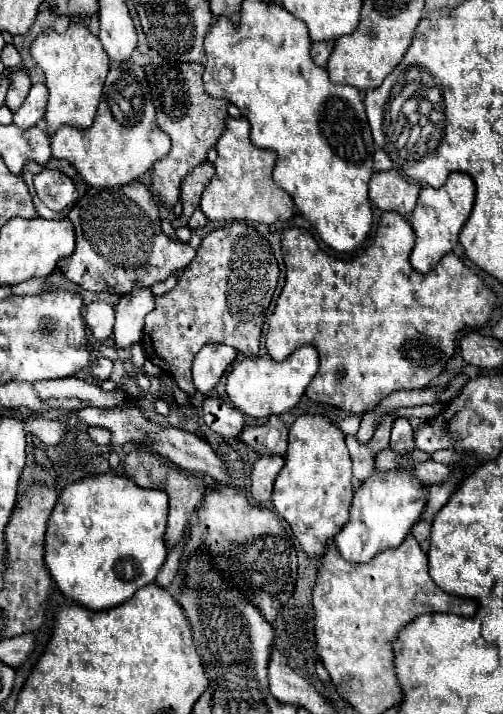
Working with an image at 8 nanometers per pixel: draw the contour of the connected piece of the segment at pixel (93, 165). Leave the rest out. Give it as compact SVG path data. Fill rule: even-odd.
M128 62L122 64L122 68L110 68L92 128L86 132L60 128L50 138L50 144L52 156L68 160L90 186L112 188L142 178L154 162L170 152L170 140L156 124L156 112L142 66Z

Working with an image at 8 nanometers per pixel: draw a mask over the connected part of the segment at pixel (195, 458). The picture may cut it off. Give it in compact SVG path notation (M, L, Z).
M130 398L124 408L114 408L114 410L104 410L104 408L84 408L84 410L78 410L78 418L80 422L88 424L88 426L104 426L112 432L112 444L126 444L126 442L136 442L136 444L148 444L148 448L160 456L164 456L166 460L170 460L172 464L184 468L184 470L190 470L190 472L196 472L196 474L204 474L204 476L210 476L214 480L220 480L220 482L230 482L230 476L228 476L228 470L224 466L224 462L216 456L216 452L210 448L210 444L196 436L196 434L190 434L186 430L180 430L180 428L172 428L172 426L160 426L152 420L146 420L138 406L134 404L134 400Z

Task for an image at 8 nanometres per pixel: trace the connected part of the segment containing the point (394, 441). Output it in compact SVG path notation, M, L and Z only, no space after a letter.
M398 418L392 426L392 438L390 438L390 448L402 456L410 454L414 450L414 430L408 424L406 418Z

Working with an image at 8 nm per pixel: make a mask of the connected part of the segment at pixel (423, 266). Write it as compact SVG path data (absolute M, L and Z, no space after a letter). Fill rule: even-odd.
M462 172L450 174L442 188L434 190L430 186L422 186L416 208L410 216L410 224L416 234L416 246L412 248L410 264L416 272L428 274L430 270L434 270L440 258L458 244L458 234L464 222L468 220L472 206L474 206L474 182L470 176Z

